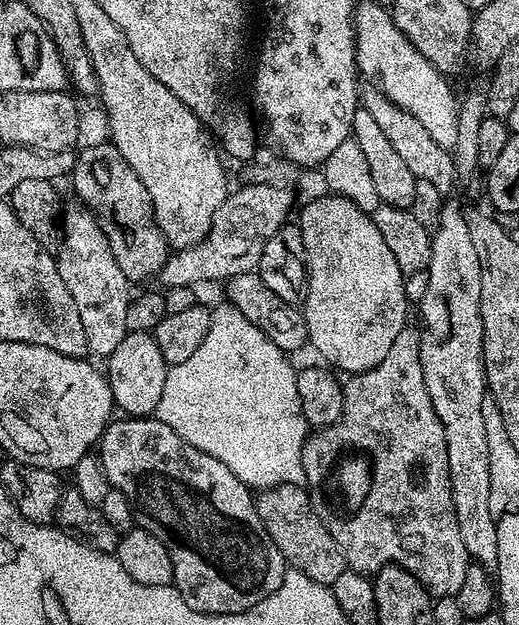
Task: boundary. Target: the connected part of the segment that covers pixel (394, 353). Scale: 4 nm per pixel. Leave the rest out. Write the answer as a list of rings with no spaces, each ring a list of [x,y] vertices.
[[[402,330],[376,368],[345,379],[342,395],[346,424],[362,430],[364,436],[374,436],[374,446],[382,448],[376,452],[382,456],[388,452],[386,460],[392,464],[376,478],[362,478],[360,498],[352,498],[348,488],[336,492],[336,502],[360,500],[360,512],[352,510],[352,516],[346,518],[350,524],[332,532],[347,567],[373,576],[385,566],[402,566],[434,598],[457,596],[472,559],[460,536],[460,524],[456,524],[444,424],[440,424],[425,387],[419,331]]]

